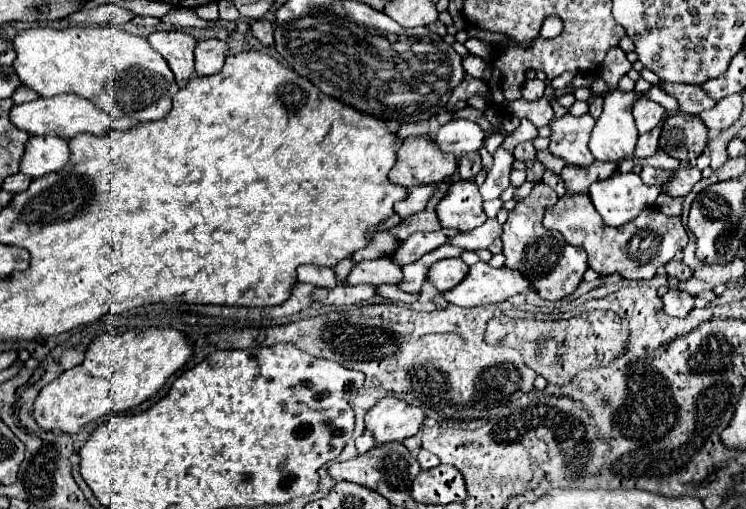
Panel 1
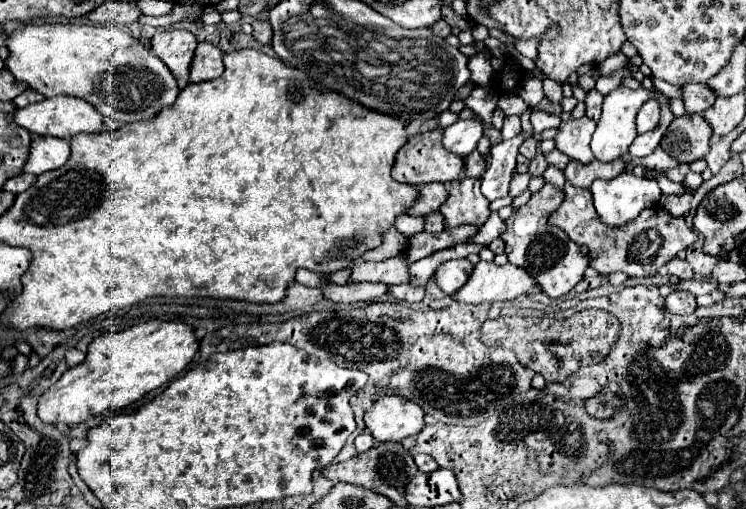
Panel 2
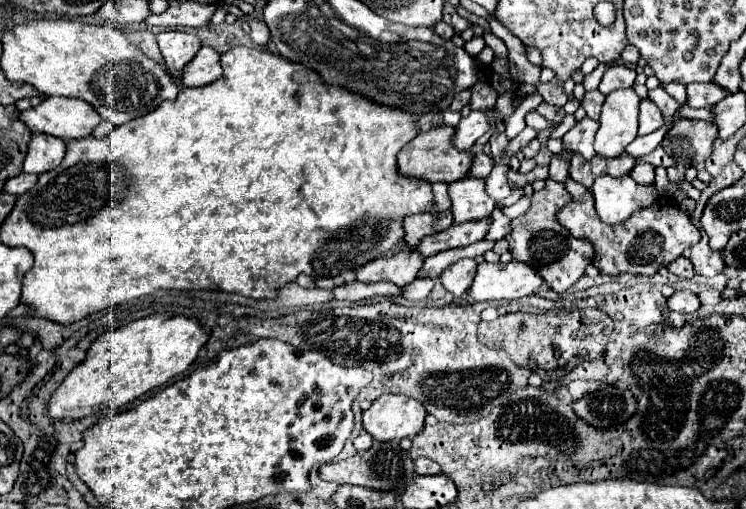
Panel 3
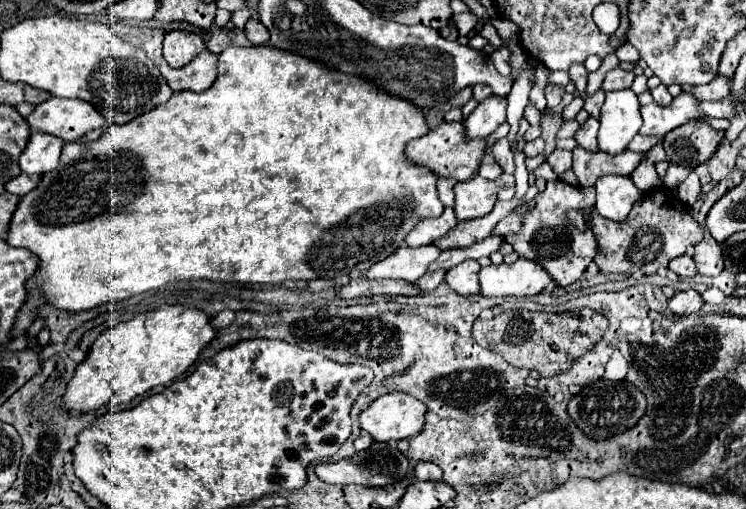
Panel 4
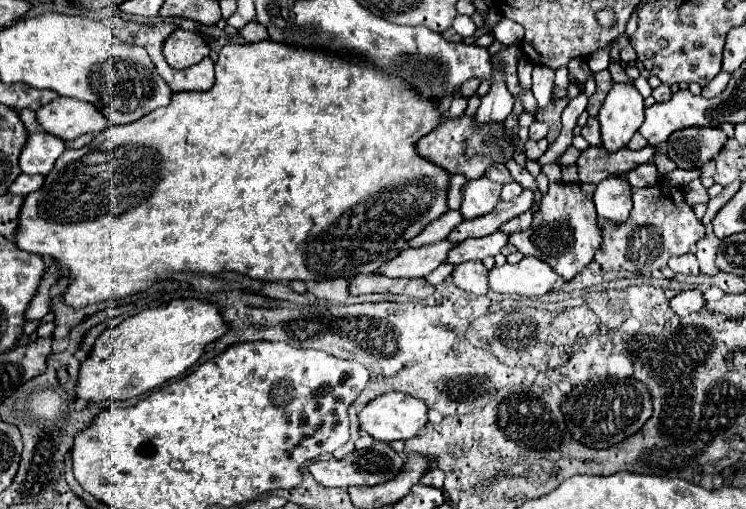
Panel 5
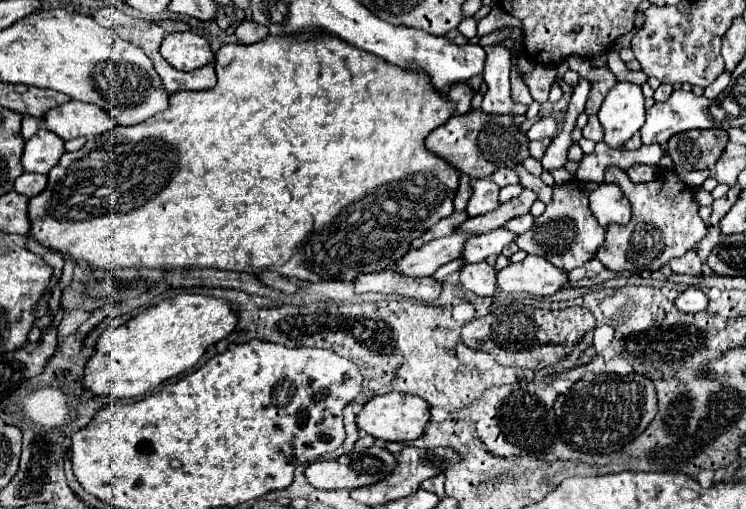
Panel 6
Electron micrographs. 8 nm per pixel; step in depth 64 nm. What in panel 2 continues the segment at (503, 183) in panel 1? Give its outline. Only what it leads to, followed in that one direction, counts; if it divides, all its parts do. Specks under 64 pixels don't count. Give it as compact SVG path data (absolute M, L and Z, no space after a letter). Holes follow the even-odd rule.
M514 136L490 148L490 166L482 178L482 194L490 202L508 196L508 186L517 165L518 148L522 142L522 136Z

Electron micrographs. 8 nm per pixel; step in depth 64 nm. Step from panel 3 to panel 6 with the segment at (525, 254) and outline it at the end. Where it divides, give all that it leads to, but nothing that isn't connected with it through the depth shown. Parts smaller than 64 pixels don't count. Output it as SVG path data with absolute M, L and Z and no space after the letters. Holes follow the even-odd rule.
M568 180L564 184L552 186L552 202L546 204L546 210L542 216L534 218L534 226L520 234L518 244L520 250L536 256L544 256L560 268L562 272L572 272L578 266L584 266L588 260L594 258L596 250L604 242L604 228L594 220L594 214L588 206L588 196L594 192L598 184L592 182L580 182L580 180Z

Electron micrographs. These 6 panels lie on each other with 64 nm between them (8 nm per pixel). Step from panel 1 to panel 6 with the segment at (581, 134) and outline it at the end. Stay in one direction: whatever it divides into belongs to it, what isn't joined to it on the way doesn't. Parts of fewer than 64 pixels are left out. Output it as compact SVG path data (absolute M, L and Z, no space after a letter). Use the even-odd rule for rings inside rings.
M590 116L588 124L584 126L582 132L584 132L584 138L588 138L592 142L600 142L602 136L604 136L604 130L602 130L602 124L600 124L598 116Z

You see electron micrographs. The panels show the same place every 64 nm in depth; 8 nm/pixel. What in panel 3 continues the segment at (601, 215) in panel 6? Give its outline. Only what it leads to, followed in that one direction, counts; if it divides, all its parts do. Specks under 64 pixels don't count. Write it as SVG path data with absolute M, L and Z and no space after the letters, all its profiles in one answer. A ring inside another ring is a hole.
M600 176L592 184L592 196L596 212L606 224L622 224L640 208L646 208L658 200L654 184L638 184L630 176L610 178Z

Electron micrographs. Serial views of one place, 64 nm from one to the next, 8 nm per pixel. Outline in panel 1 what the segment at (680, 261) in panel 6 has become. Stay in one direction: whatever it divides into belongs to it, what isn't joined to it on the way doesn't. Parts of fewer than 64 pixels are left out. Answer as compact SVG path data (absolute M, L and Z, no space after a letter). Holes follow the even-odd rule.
M670 260L666 264L666 274L674 276L676 280L688 280L692 276L692 270L684 262L680 262L680 260Z

